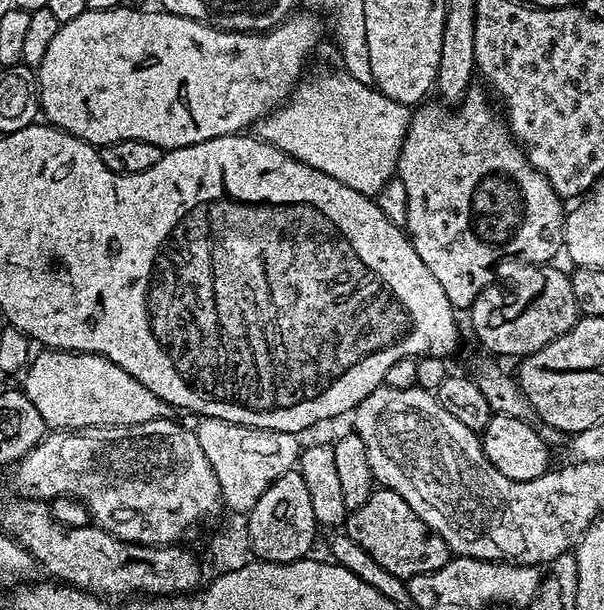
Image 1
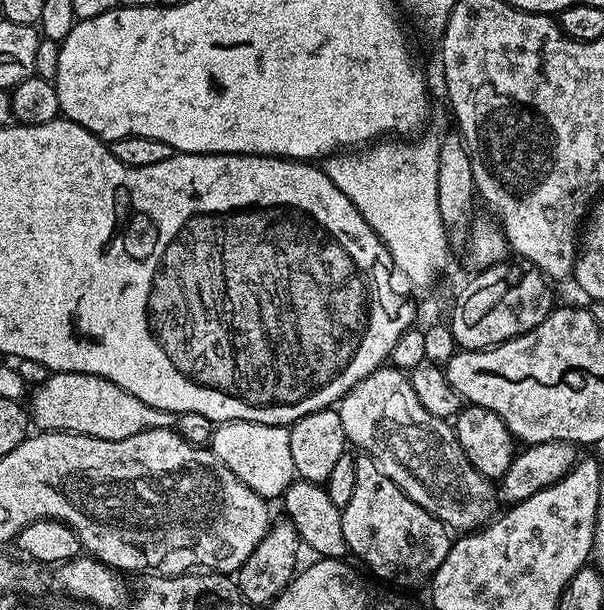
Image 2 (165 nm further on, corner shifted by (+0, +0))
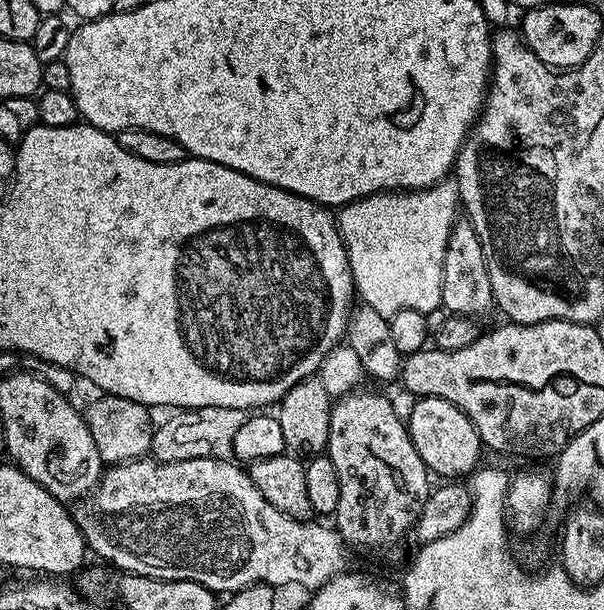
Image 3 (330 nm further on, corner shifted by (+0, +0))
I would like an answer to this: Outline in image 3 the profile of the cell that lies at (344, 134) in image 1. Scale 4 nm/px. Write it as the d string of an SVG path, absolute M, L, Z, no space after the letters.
M452 178L442 179L432 188L375 192L373 196L343 205L336 216L336 227L340 229L352 271L352 283L359 299L386 318L398 314L398 310L426 313L441 307L442 258L446 254L446 242L450 238L450 230L456 225L460 207L460 191Z

